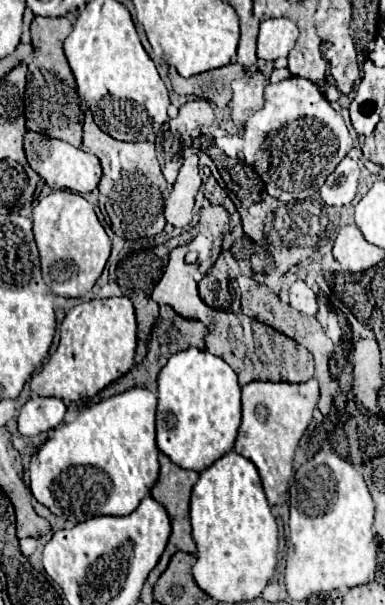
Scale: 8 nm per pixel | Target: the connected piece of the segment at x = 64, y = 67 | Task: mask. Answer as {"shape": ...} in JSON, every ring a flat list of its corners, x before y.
{"shape":[[34,17,30,25,32,45,34,45,34,61,42,71,48,87,48,123,44,133,54,139,68,141,74,147,82,145,82,123,80,123,80,99,76,93,76,81,70,71,70,65,64,57,62,43,70,35,72,23,68,17]]}

